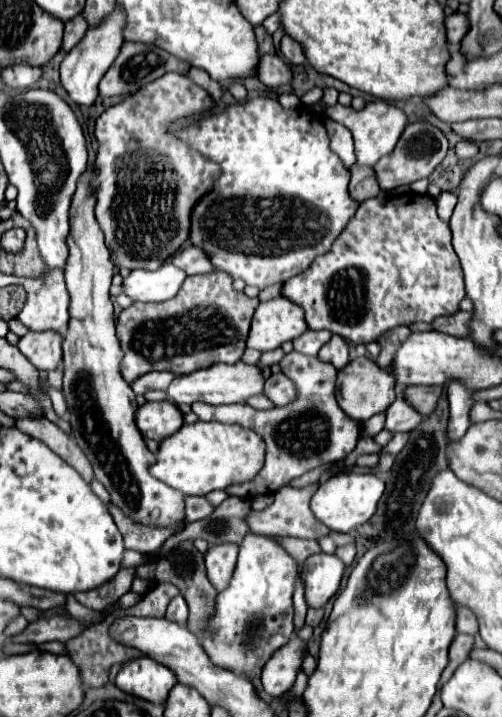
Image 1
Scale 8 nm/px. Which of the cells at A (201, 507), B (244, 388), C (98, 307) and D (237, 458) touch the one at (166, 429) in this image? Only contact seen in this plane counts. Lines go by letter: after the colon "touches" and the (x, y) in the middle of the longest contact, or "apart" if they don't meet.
A: apart
B: touches (172, 402)
C: touches (136, 424)
D: touches (173, 433)

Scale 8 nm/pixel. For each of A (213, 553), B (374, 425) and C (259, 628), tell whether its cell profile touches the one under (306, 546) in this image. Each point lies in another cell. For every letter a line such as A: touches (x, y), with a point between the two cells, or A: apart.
A: apart
B: apart
C: touches (286, 551)

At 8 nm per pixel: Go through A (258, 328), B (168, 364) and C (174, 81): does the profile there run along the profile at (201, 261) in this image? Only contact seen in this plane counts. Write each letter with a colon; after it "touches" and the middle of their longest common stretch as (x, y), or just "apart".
A: apart
B: touches (201, 273)
C: touches (179, 249)

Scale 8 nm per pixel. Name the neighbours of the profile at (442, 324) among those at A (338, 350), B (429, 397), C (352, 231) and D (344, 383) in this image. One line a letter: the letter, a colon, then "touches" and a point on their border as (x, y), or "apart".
A: apart
B: apart
C: touches (446, 315)
D: apart

